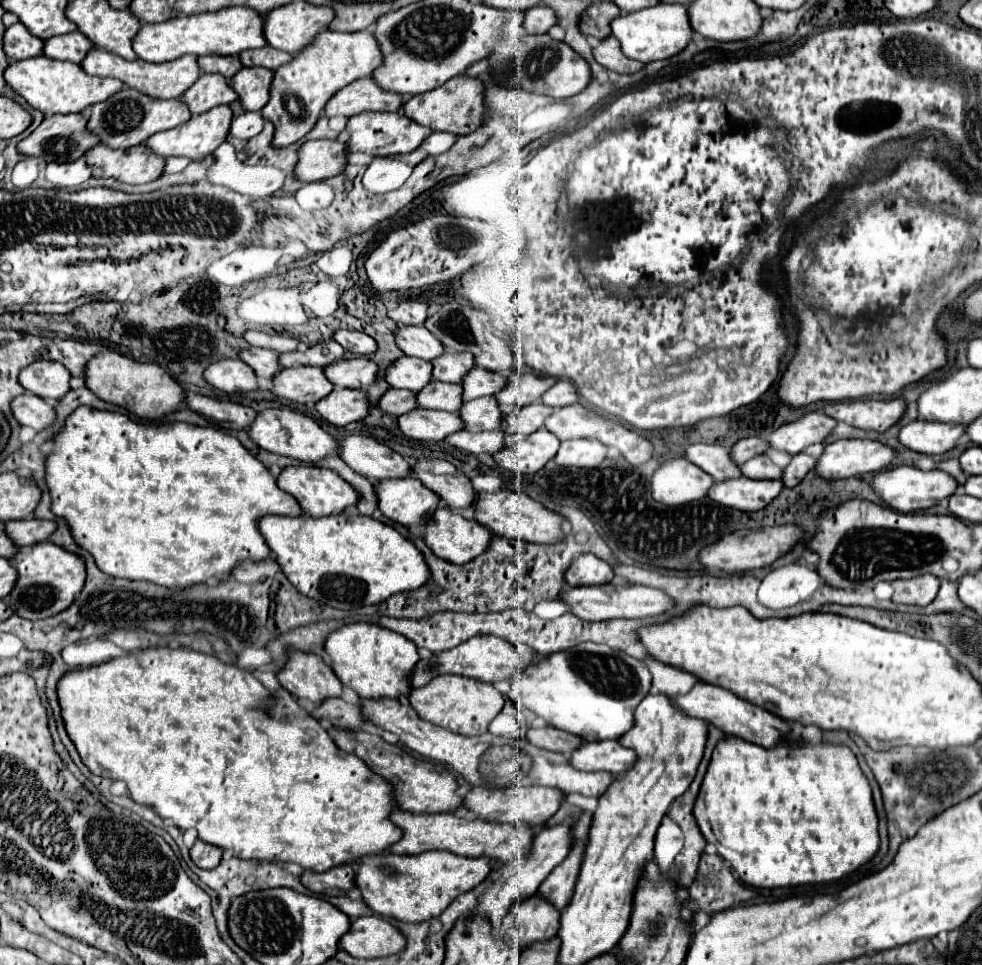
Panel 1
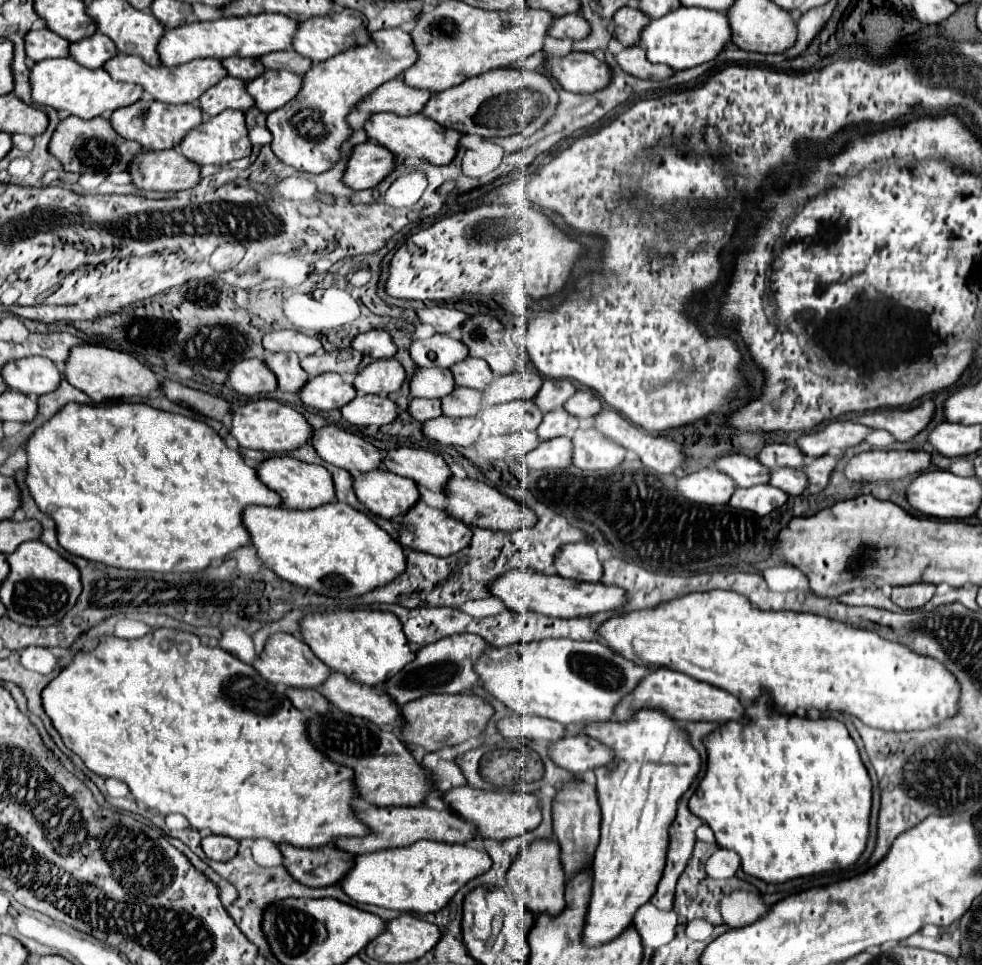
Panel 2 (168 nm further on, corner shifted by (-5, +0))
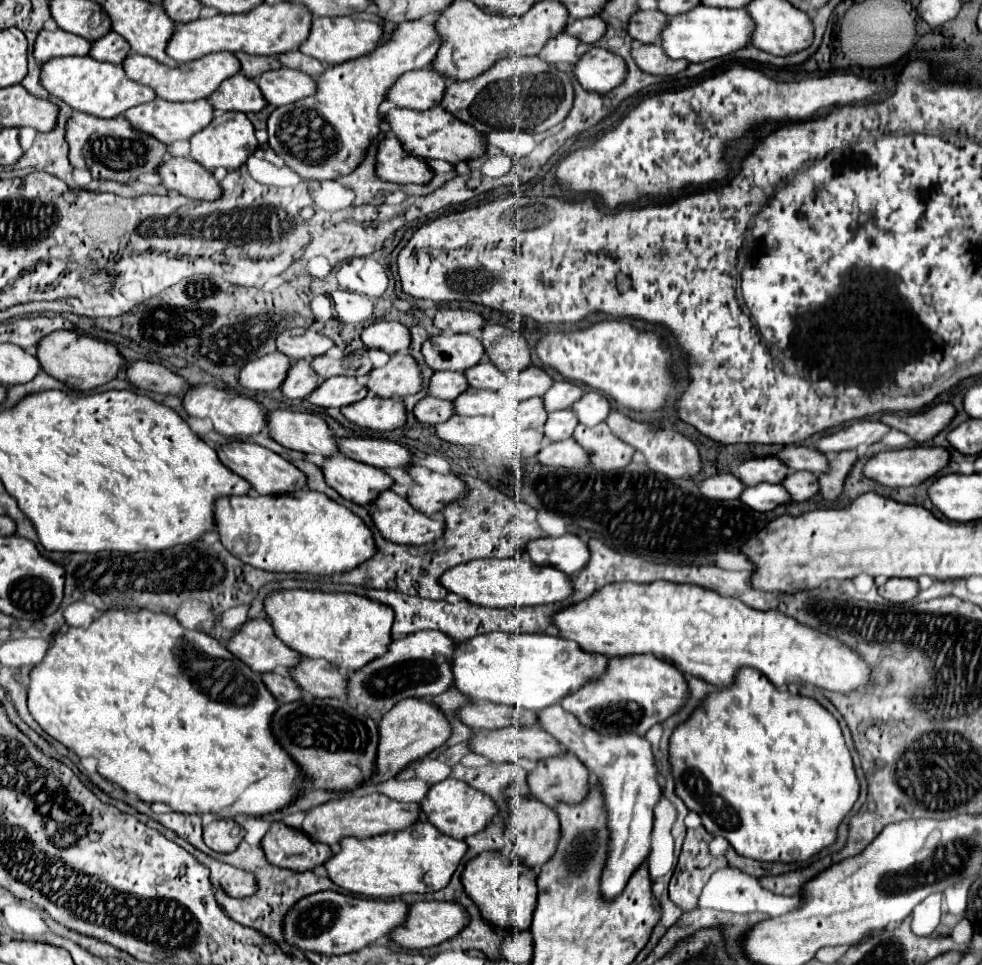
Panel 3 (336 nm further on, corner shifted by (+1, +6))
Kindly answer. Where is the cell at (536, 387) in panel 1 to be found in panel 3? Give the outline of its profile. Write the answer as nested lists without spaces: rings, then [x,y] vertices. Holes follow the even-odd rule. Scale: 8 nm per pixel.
[[[558,380],[550,386],[550,390],[542,396],[546,412],[554,412],[560,408],[570,408],[582,396],[582,388],[568,380]]]

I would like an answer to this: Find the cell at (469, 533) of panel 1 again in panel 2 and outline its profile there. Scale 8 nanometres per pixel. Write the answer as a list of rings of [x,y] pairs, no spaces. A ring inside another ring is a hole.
[[[418,500],[410,508],[410,512],[402,516],[400,526],[402,526],[402,530],[400,530],[398,542],[404,548],[412,548],[412,550],[418,550],[418,552],[434,554],[434,556],[450,556],[450,554],[466,548],[470,544],[470,538],[472,538],[470,526],[466,526],[464,522],[458,522],[458,520],[446,516],[444,510],[432,508],[432,506],[424,504],[422,500]]]

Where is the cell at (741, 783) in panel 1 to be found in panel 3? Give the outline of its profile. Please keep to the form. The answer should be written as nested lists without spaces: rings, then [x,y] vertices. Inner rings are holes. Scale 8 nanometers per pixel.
[[[744,668],[732,688],[710,694],[670,738],[676,796],[700,814],[704,828],[726,838],[732,848],[758,862],[806,862],[832,846],[838,826],[860,796],[850,750],[836,718],[816,700],[776,688],[766,676]]]

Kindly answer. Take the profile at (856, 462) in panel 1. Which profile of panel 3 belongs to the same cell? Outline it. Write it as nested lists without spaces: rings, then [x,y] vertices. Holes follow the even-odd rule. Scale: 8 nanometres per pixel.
[[[912,446],[872,454],[864,462],[864,476],[884,486],[916,486],[948,464],[948,450],[934,446]]]

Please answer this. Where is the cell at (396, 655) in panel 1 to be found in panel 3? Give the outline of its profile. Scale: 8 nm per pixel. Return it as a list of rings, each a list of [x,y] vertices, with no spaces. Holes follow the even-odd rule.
[[[280,590],[266,598],[264,610],[268,618],[272,618],[272,626],[276,636],[290,644],[296,652],[300,652],[306,658],[324,658],[330,664],[336,664],[344,672],[356,672],[364,668],[368,662],[384,656],[388,652],[388,646],[392,642],[392,624],[394,624],[394,612],[392,608],[372,602],[358,594],[326,594],[326,592],[314,592],[314,590]]]

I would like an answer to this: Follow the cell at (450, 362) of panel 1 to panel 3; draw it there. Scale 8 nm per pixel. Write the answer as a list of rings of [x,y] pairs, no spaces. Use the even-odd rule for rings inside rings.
[[[488,360],[478,362],[472,368],[466,368],[464,376],[472,388],[484,388],[484,390],[498,390],[506,382],[504,374],[496,366],[492,366]]]

